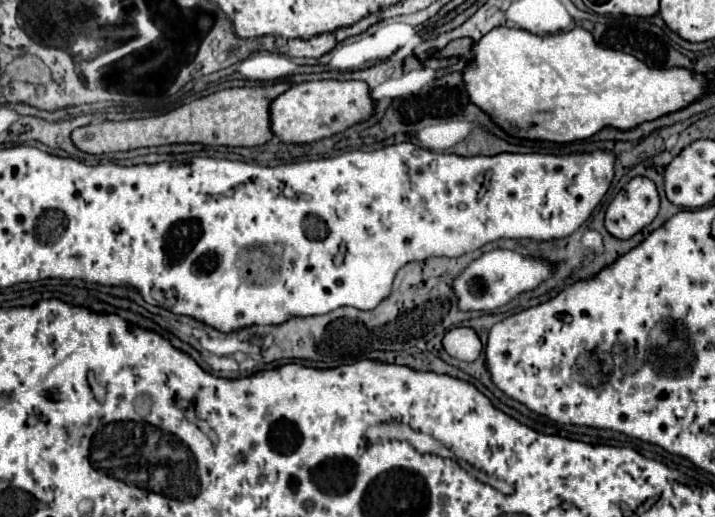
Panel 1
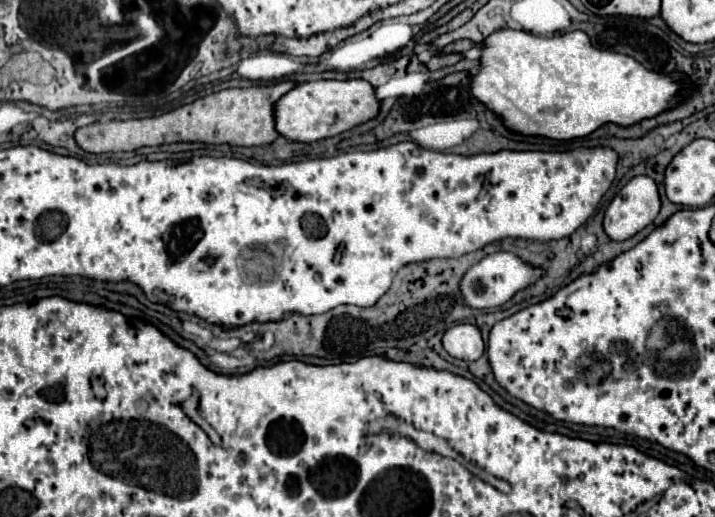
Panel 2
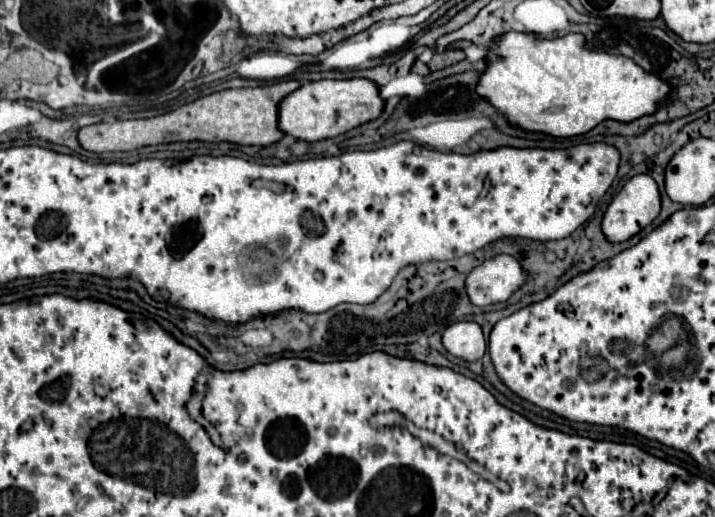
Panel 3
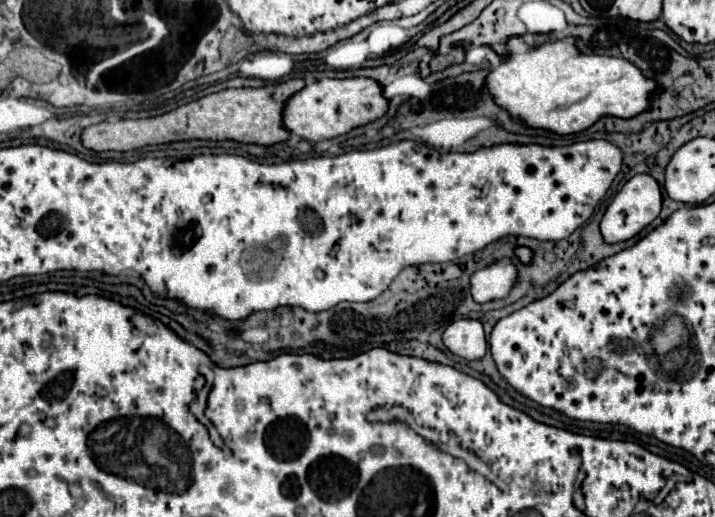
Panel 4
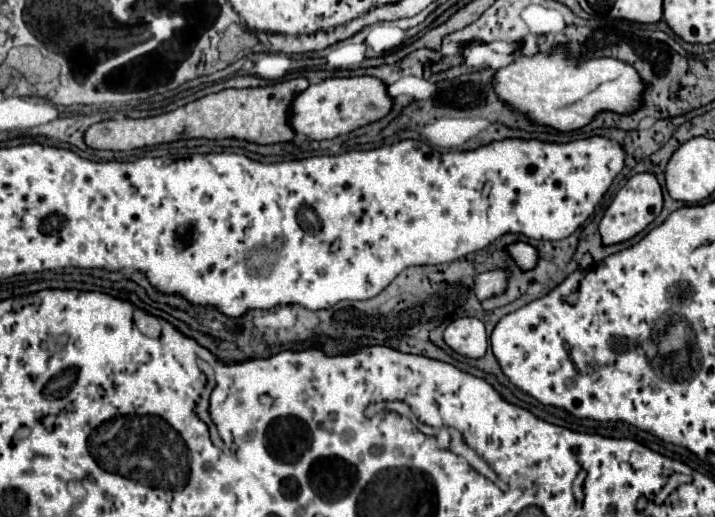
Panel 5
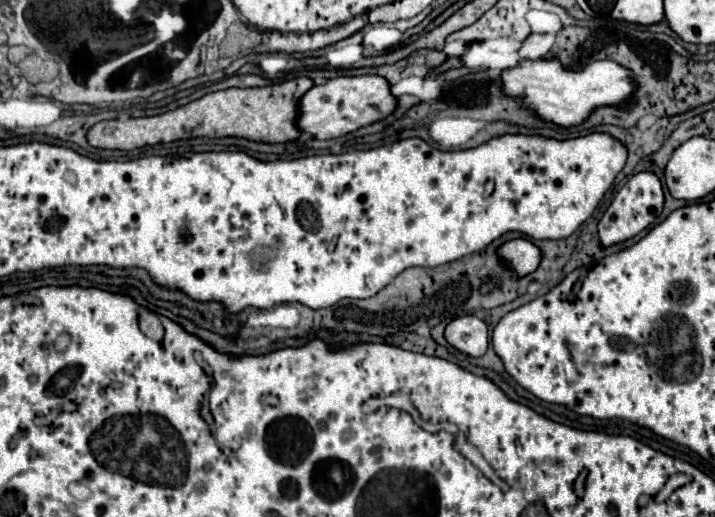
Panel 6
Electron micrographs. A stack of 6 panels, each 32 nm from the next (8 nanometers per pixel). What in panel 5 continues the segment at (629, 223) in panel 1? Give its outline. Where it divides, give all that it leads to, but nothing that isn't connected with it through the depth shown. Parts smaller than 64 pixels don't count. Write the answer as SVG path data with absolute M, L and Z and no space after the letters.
M636 174L636 176L632 176L622 186L622 190L614 196L612 204L604 212L604 218L600 220L602 242L604 244L618 244L618 242L634 238L650 222L654 222L654 218L660 214L660 210L662 210L662 188L658 184L658 180L652 174Z

